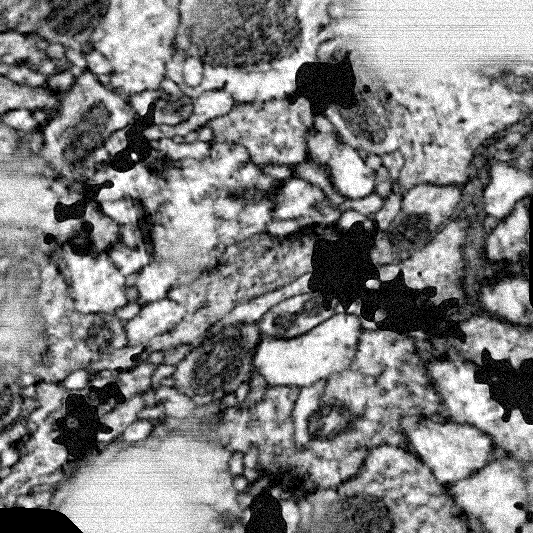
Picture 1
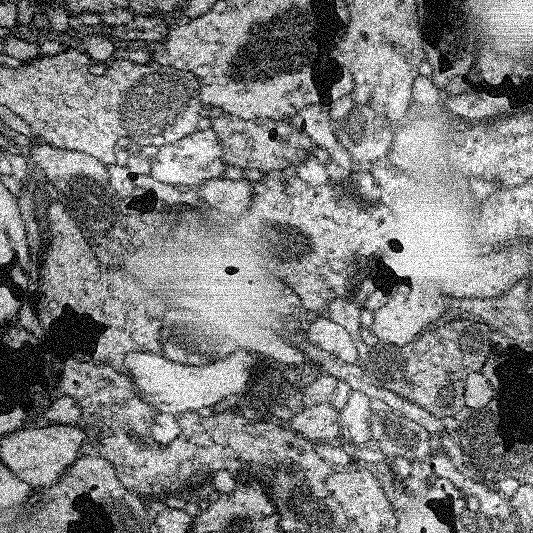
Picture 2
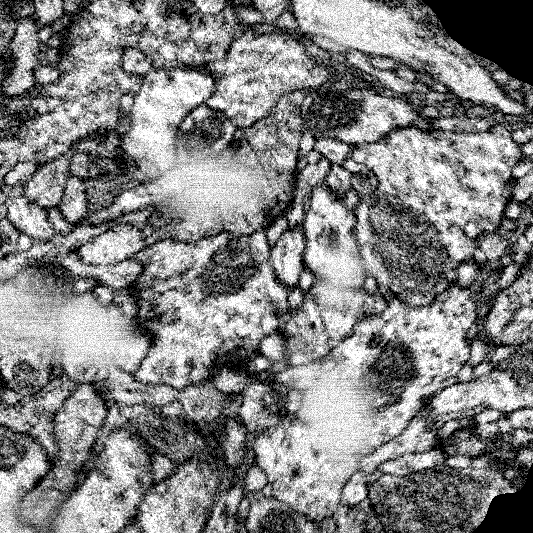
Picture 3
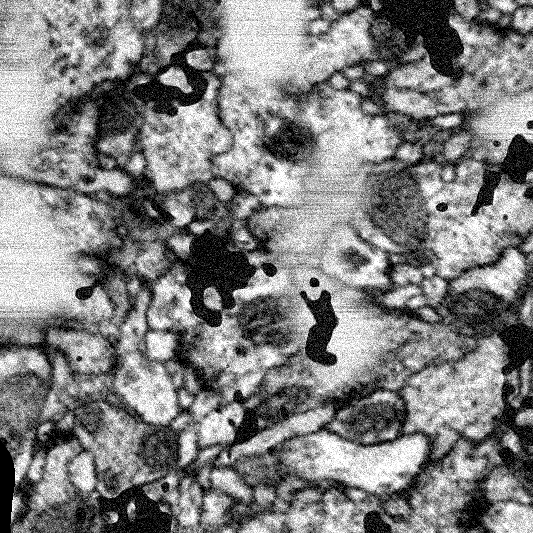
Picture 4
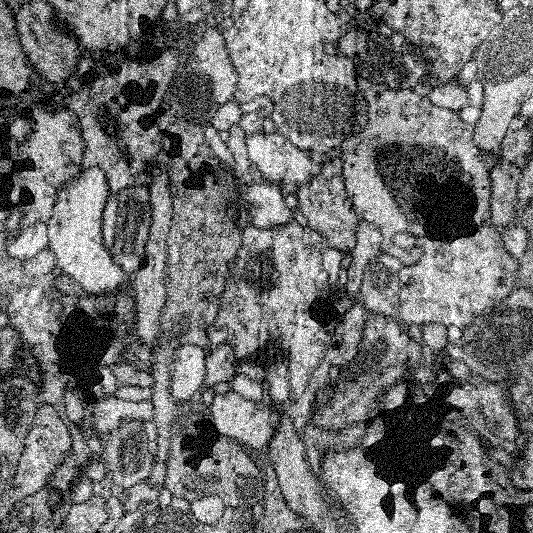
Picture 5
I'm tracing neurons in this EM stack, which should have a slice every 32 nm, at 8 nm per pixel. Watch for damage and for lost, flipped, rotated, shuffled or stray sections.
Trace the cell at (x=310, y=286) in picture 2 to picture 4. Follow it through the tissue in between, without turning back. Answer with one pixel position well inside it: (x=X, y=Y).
(x=239, y=314)

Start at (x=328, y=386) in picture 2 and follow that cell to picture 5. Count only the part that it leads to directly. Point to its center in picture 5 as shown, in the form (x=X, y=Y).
(x=126, y=374)

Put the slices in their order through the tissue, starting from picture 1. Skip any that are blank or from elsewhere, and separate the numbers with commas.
1, 5, 2, 3, 4

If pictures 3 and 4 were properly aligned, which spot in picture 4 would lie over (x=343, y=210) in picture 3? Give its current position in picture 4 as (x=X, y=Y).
(x=385, y=261)

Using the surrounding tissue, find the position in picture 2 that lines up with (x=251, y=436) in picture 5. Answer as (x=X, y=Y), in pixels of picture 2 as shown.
(x=426, y=313)

